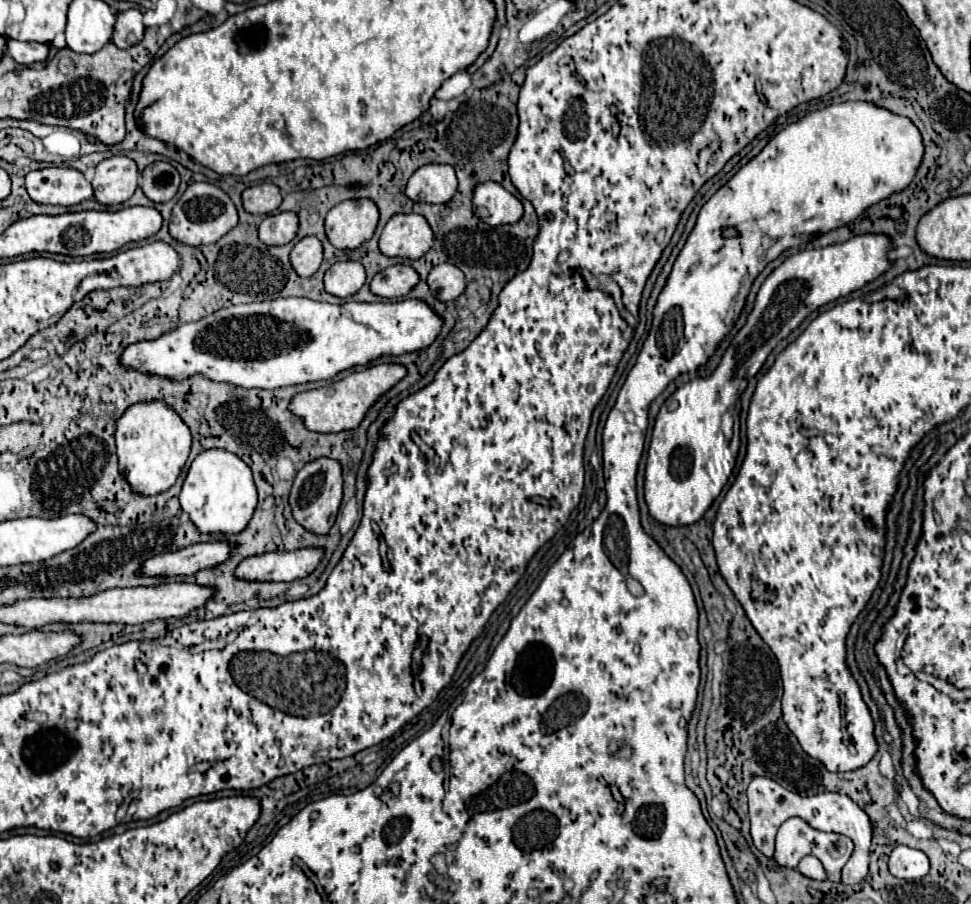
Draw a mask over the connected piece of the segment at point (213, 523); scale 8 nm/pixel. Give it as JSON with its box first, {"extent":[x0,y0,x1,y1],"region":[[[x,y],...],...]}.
{"extent":[180,448,256,534],"region":[[[210,448],[200,452],[184,478],[180,492],[180,506],[188,512],[190,520],[204,534],[222,532],[222,534],[238,534],[250,522],[256,508],[256,486],[252,480],[252,470],[244,460],[240,460],[232,452],[224,452],[220,448]]]}

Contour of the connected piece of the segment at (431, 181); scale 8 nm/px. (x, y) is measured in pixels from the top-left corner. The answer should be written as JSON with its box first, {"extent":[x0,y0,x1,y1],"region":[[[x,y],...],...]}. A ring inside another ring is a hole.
{"extent":[406,164,456,204],"region":[[[426,164],[418,168],[406,186],[406,196],[414,202],[446,204],[456,194],[456,172],[448,164]]]}

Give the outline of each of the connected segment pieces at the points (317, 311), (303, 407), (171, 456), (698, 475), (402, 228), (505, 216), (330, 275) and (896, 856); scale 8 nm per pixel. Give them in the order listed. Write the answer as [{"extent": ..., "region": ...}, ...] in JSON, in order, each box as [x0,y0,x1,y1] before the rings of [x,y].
[{"extent":[122,298,442,388],"region":[[[276,298],[218,310],[198,322],[184,324],[152,342],[132,344],[122,354],[122,364],[134,366],[148,374],[160,374],[182,380],[192,374],[204,374],[214,382],[230,382],[242,388],[282,388],[314,380],[328,380],[352,368],[366,366],[380,356],[400,356],[406,352],[426,350],[442,330],[442,318],[422,300],[400,302],[344,302],[326,304],[308,298]]]},{"extent":[290,364,408,432],"region":[[[378,364],[372,368],[366,368],[362,372],[352,372],[350,376],[342,378],[336,384],[330,384],[328,388],[318,388],[310,392],[298,394],[290,402],[290,410],[296,416],[304,418],[304,424],[312,432],[344,432],[344,430],[354,430],[362,424],[366,418],[366,412],[390,390],[394,388],[408,370],[400,364]]]},{"extent":[114,400,190,496],"region":[[[148,400],[128,406],[122,416],[116,418],[114,438],[122,476],[132,484],[134,492],[144,496],[168,490],[176,482],[190,452],[188,426],[180,420],[174,408],[164,404],[164,400]]]},{"extent":[644,234,890,526],"region":[[[864,234],[864,236],[854,236],[842,244],[832,244],[826,248],[812,248],[812,250],[802,250],[792,256],[788,256],[760,286],[756,294],[756,302],[752,312],[748,314],[746,324],[738,330],[738,334],[732,338],[730,346],[720,358],[720,364],[710,376],[696,378],[692,382],[686,382],[680,386],[660,408],[654,428],[652,428],[652,440],[648,448],[648,458],[646,458],[646,480],[644,480],[644,498],[650,510],[650,516],[664,524],[664,526],[690,526],[698,522],[704,512],[712,506],[712,502],[720,496],[722,488],[726,486],[734,464],[736,456],[740,450],[740,414],[734,416],[734,428],[732,436],[726,438],[724,432],[720,430],[720,418],[726,412],[728,406],[736,404],[736,398],[746,390],[748,380],[758,374],[762,364],[766,362],[768,354],[776,348],[780,340],[784,340],[792,330],[796,330],[802,320],[818,310],[824,304],[830,304],[838,298],[844,298],[852,294],[854,290],[860,290],[868,282],[876,280],[880,274],[884,274],[890,266],[888,260],[888,250],[890,250],[890,238],[882,234]]]},{"extent":[380,214,432,258],"region":[[[396,214],[388,220],[380,236],[384,256],[420,258],[432,246],[432,230],[420,214]]]},{"extent":[474,182,524,226],"region":[[[484,182],[474,190],[474,212],[482,222],[490,226],[502,226],[518,222],[524,214],[524,208],[522,202],[500,184]]]},{"extent":[324,260,366,298],"region":[[[352,260],[348,262],[336,262],[332,264],[324,274],[324,286],[326,292],[338,298],[348,298],[356,294],[366,282],[366,272],[362,264],[356,264]]]},{"extent":[888,845,930,880],"region":[[[899,845],[895,847],[889,857],[888,867],[891,874],[894,874],[896,878],[916,880],[916,878],[920,878],[918,872],[924,870],[924,868],[928,872],[930,864],[928,864],[928,858],[926,858],[924,852],[905,845]]]}]

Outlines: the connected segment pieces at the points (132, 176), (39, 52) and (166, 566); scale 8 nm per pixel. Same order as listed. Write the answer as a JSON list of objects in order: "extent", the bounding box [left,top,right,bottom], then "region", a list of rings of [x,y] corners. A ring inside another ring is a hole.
[{"extent":[92,156,138,206],"region":[[[112,156],[108,160],[102,160],[96,166],[96,174],[92,180],[94,198],[106,206],[122,204],[134,194],[134,190],[138,188],[138,180],[138,166],[128,156]]]},{"extent":[6,40,48,64],"region":[[[8,40],[6,42],[6,54],[12,56],[18,64],[32,64],[32,62],[42,62],[48,56],[48,46],[38,44],[38,42],[18,42],[18,40]]]},{"extent":[142,542,236,576],"region":[[[206,542],[206,544],[192,544],[188,548],[166,552],[160,556],[154,556],[144,562],[142,572],[146,576],[188,576],[204,568],[214,568],[216,564],[222,564],[232,554],[232,548],[236,548],[230,542]]]}]

